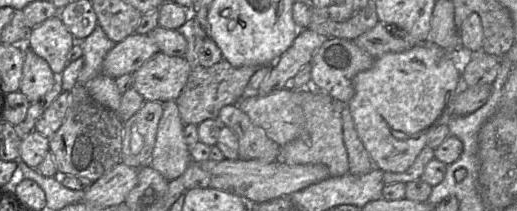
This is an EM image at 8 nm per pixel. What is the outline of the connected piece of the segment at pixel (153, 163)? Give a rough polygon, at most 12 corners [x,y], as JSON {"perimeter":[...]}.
{"perimeter":[[176,101],[163,103],[149,165],[167,181],[192,163]]}

